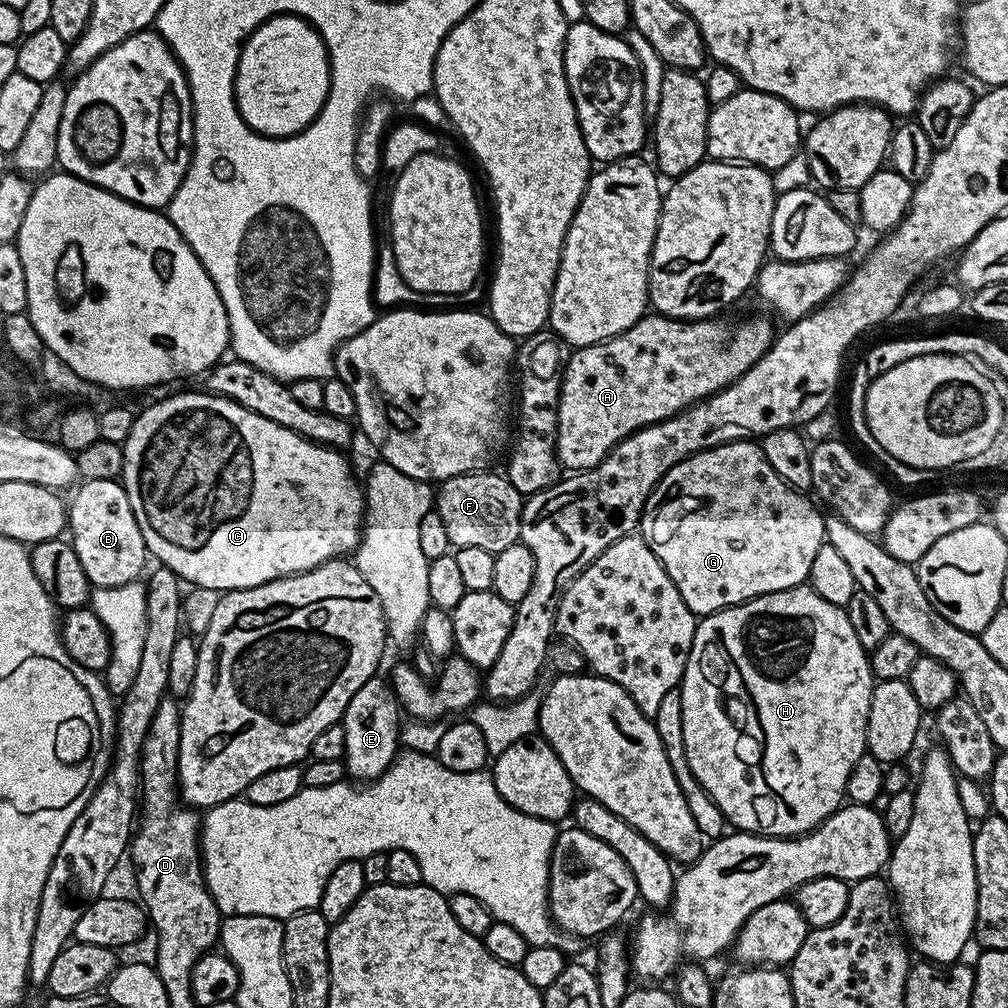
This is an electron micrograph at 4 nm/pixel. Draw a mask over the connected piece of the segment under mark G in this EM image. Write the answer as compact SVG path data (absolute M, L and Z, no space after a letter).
M735 440L717 448L702 450L674 465L656 483L656 489L644 503L644 513L640 515L638 532L650 546L650 550L658 558L658 562L662 562L666 574L670 574L674 586L678 586L678 594L682 594L682 602L686 602L686 606L690 606L690 610L696 613L697 617L703 618L714 612L721 612L724 608L733 608L735 604L745 604L747 600L752 600L756 596L765 596L787 588L799 588L807 581L810 565L814 562L814 554L818 554L818 550L826 543L824 516L822 512L819 512L821 509L815 503L812 505L807 500L808 498L805 493L796 491L786 482L782 482L782 478L778 478L778 474L774 474L774 469L770 466L770 462L766 462L759 443L752 440Z

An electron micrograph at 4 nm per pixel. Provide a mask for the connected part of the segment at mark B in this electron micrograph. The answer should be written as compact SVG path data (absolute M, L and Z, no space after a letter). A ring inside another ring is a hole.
M84 480L72 493L67 505L67 527L70 532L72 528L70 543L89 585L93 589L117 588L139 581L145 575L144 563L149 563L150 557L123 483L120 480Z

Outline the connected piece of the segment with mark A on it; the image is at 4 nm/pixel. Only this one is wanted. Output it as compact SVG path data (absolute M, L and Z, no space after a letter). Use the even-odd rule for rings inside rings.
M646 314L622 334L601 344L575 349L564 365L560 401L556 407L556 456L561 465L568 470L598 466L608 457L613 446L630 434L676 416L688 405L730 386L767 354L773 339L772 324L764 316L752 316L742 321L728 340L728 328L720 318L675 320L669 316Z

